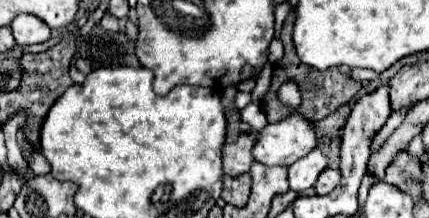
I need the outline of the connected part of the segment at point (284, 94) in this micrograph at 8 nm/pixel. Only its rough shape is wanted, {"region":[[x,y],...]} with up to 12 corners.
{"region":[[292,81],[280,87],[278,97],[282,103],[300,105],[300,91]]}

